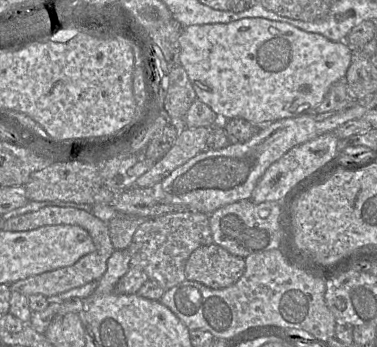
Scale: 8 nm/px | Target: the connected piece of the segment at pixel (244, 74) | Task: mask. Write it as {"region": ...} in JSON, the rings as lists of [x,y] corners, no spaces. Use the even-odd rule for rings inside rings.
{"region":[[[259,17],[181,27],[179,45],[180,65],[185,69],[197,98],[208,105],[220,120],[243,118],[258,126],[313,113],[330,87],[346,76],[352,58],[352,50],[346,41],[334,42],[288,23]]]}

